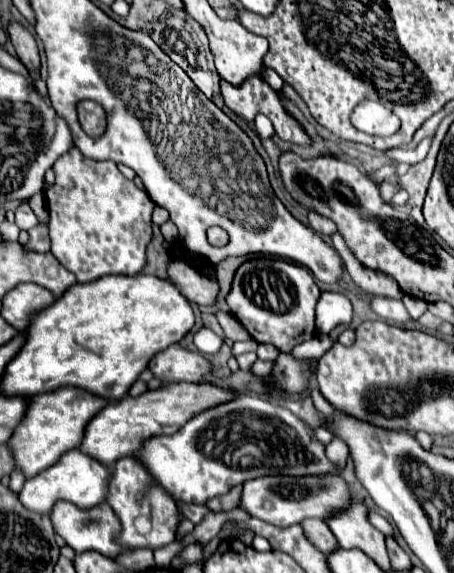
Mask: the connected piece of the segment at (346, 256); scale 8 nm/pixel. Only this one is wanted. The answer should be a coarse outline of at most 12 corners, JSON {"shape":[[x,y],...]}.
{"shape":[[340,233],[332,235],[332,245],[342,257],[354,283],[372,295],[394,299],[398,283],[384,273],[364,267],[346,247]]}

